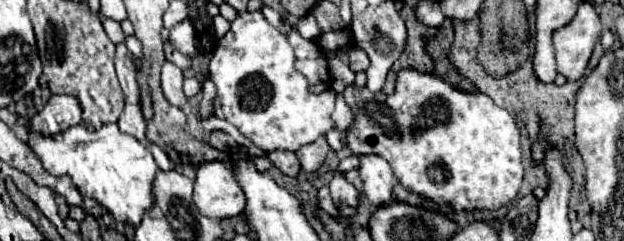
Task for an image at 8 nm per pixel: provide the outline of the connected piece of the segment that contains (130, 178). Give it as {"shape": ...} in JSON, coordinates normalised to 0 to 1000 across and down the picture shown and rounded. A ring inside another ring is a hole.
{"shape":[[[128,510],[90,560],[45,544],[45,602],[80,726],[109,726],[135,817],[151,817],[196,925],[221,934],[231,876],[247,842],[244,751],[253,685],[244,635],[221,577],[196,552],[186,510],[170,510],[147,544]]]}

